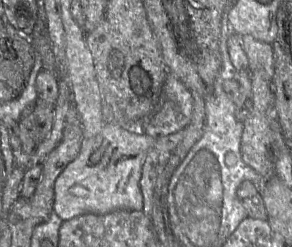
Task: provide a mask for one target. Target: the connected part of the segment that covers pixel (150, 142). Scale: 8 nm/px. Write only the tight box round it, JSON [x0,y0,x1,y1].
[54,125,184,220]

